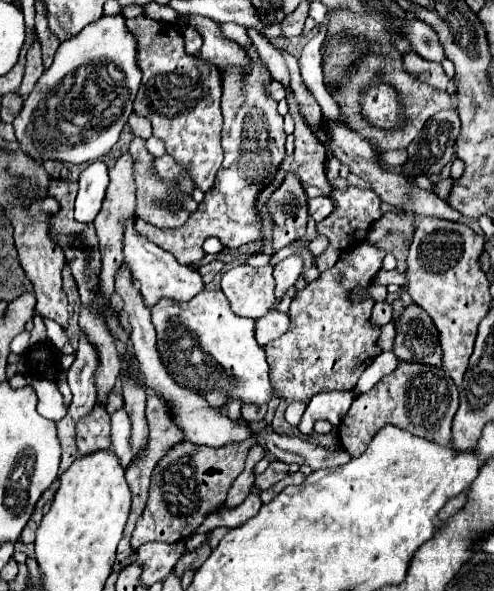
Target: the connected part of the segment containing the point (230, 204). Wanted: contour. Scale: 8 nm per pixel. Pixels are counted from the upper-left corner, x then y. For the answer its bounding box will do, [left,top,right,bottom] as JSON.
[136,56,286,266]

